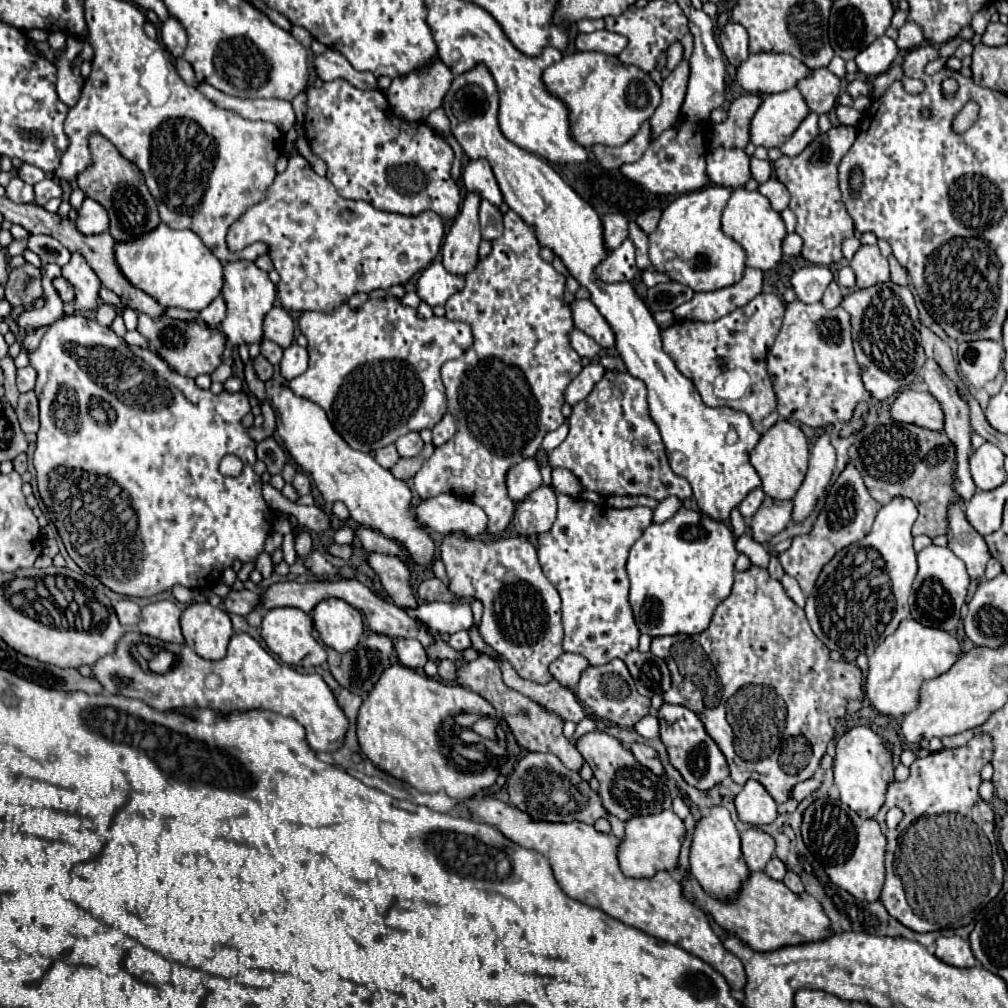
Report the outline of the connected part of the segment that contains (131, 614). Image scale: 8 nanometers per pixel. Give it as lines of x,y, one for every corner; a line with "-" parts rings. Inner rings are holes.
130,598
120,600
114,606
114,610
116,610
118,620
120,620
122,626
134,626
138,622
138,618
140,618
140,606
134,600
130,600

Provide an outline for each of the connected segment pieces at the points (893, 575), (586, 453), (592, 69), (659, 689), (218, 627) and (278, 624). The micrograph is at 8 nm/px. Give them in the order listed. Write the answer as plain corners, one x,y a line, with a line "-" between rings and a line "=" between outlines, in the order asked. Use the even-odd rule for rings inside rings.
894,498
886,506
880,508
872,532
862,538
860,542
854,542
840,550
820,572
814,592
808,596
806,602
806,618
812,626
812,632
830,648
840,650
846,662
854,662
860,654
870,656
874,648
892,634
898,624
908,614
908,596
912,590
912,582
916,578
916,552
912,548
912,534
910,528
918,516
918,510
910,498
=
608,370
606,376
588,394
588,398
584,398
582,402
578,402
572,408
568,426
570,426
570,432
568,432
566,440
558,448
548,452
548,464
550,464
550,468
570,470
580,480
582,490
592,490
592,492
598,492
600,496
640,496
642,494
642,496
648,496
654,500
664,500
668,496
676,496
682,502
692,496
692,488
690,488
688,480
674,474
668,464
660,432
648,414
644,382
636,380
628,372
620,374
620,372
-
606,388
612,394
610,394
610,398
604,400
602,390
606,390
=
572,52
544,72
546,88
566,102
570,110
570,130
578,144
590,148
594,144
622,146
626,144
660,106
660,86
638,70
626,66
618,56
602,52
=
632,650
630,654
626,654
624,662
636,682
636,690
642,696
652,698
654,694
664,694
670,688
670,672
666,668
666,662
652,652
642,654
638,650
=
190,604
180,618
186,644
206,660
220,660
226,656
226,646
234,634
230,616
208,604
=
274,608
266,610
262,624
260,624
260,636
266,642
266,646
286,664
290,666
302,666
312,668
326,662
326,648
320,646
312,638
312,618
298,610
298,608

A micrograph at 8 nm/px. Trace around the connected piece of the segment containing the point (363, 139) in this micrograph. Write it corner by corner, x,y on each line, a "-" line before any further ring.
336,78
320,88
310,88
308,110
304,118
304,134
312,152
328,166
326,178
336,186
340,196
350,200
366,200
378,210
398,214
420,214
432,210
444,220
452,220
460,208
460,190
450,176
454,162
452,148
424,122
406,122
390,112
388,100
380,90
360,90
348,80

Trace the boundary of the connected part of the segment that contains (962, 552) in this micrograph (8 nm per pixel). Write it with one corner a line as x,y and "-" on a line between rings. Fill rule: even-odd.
960,504
950,506
950,532
948,532
948,548
966,564
966,572
970,580
984,582
984,568
990,560
988,546
984,538
970,526
964,516
964,508

